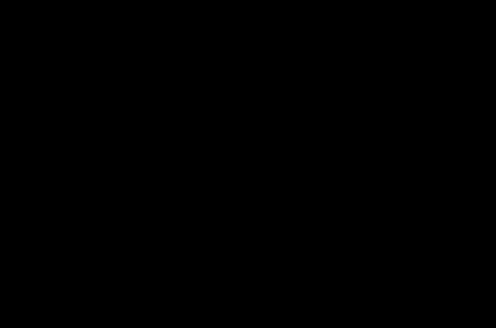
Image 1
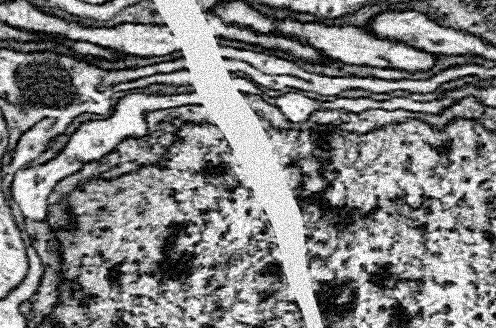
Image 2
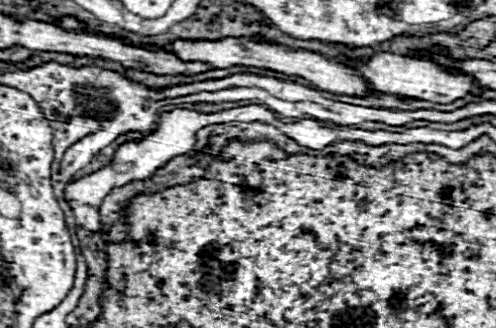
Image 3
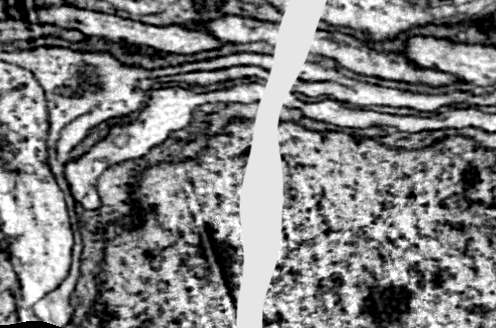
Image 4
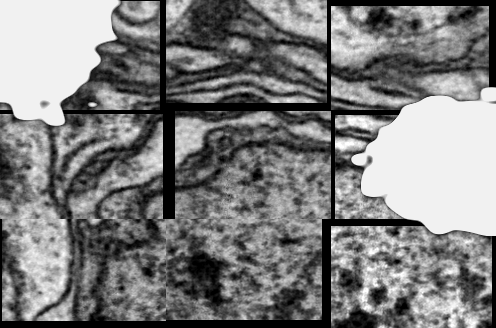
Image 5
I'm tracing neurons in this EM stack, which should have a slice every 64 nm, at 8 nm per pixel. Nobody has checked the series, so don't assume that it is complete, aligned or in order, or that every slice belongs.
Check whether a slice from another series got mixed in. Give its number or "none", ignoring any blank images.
none

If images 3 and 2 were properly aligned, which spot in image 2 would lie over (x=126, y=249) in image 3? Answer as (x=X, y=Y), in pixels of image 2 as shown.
(x=78, y=238)

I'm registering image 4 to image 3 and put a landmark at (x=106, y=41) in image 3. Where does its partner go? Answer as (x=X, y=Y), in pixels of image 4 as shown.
(x=104, y=18)

